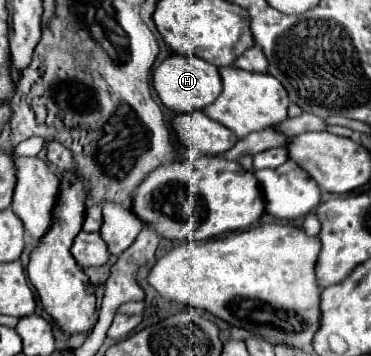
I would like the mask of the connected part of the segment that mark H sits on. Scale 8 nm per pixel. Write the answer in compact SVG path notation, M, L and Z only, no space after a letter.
M169 55L155 71L153 71L153 89L163 107L167 107L175 115L185 115L191 111L199 111L205 105L213 103L221 93L221 77L215 65L201 61L199 57L181 57Z

